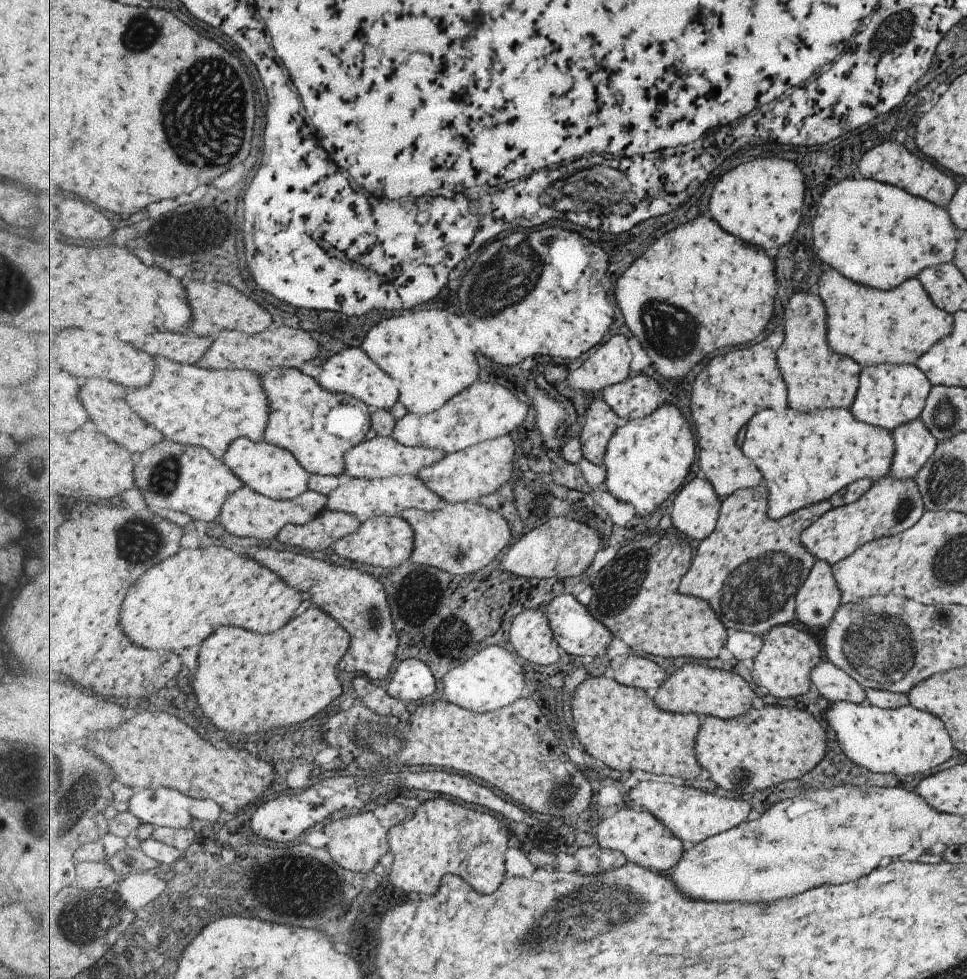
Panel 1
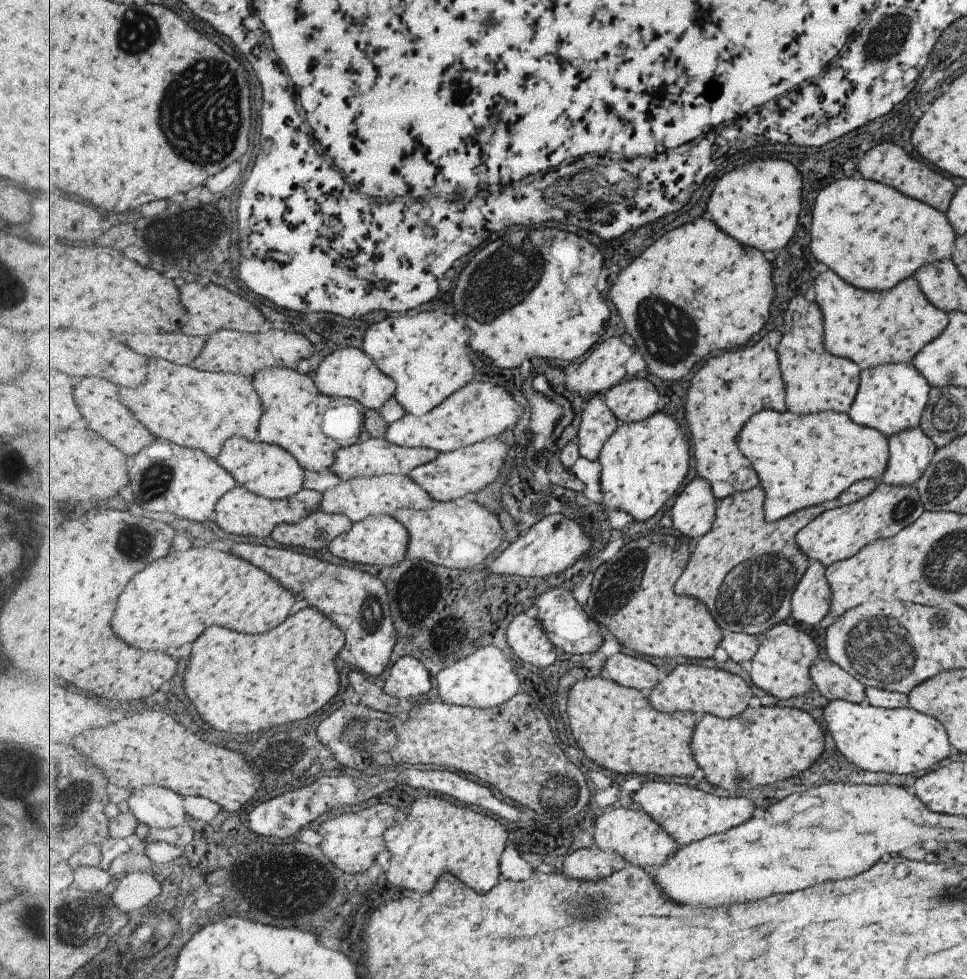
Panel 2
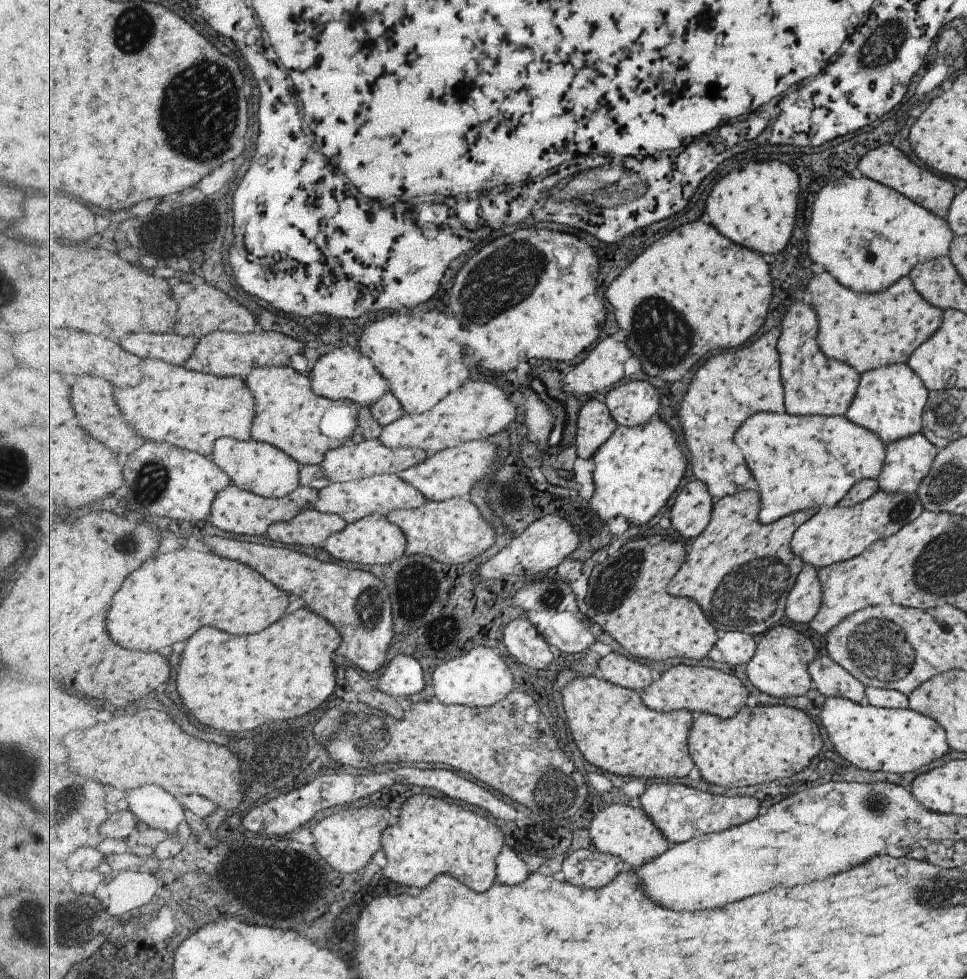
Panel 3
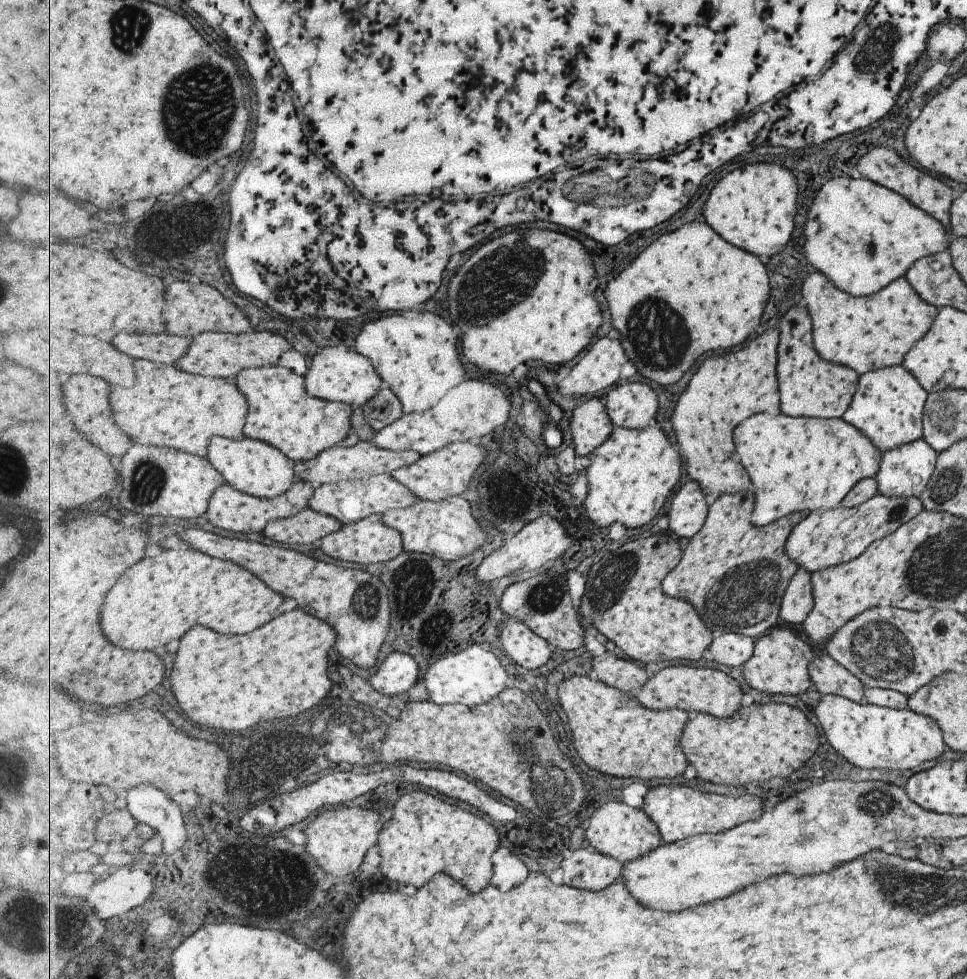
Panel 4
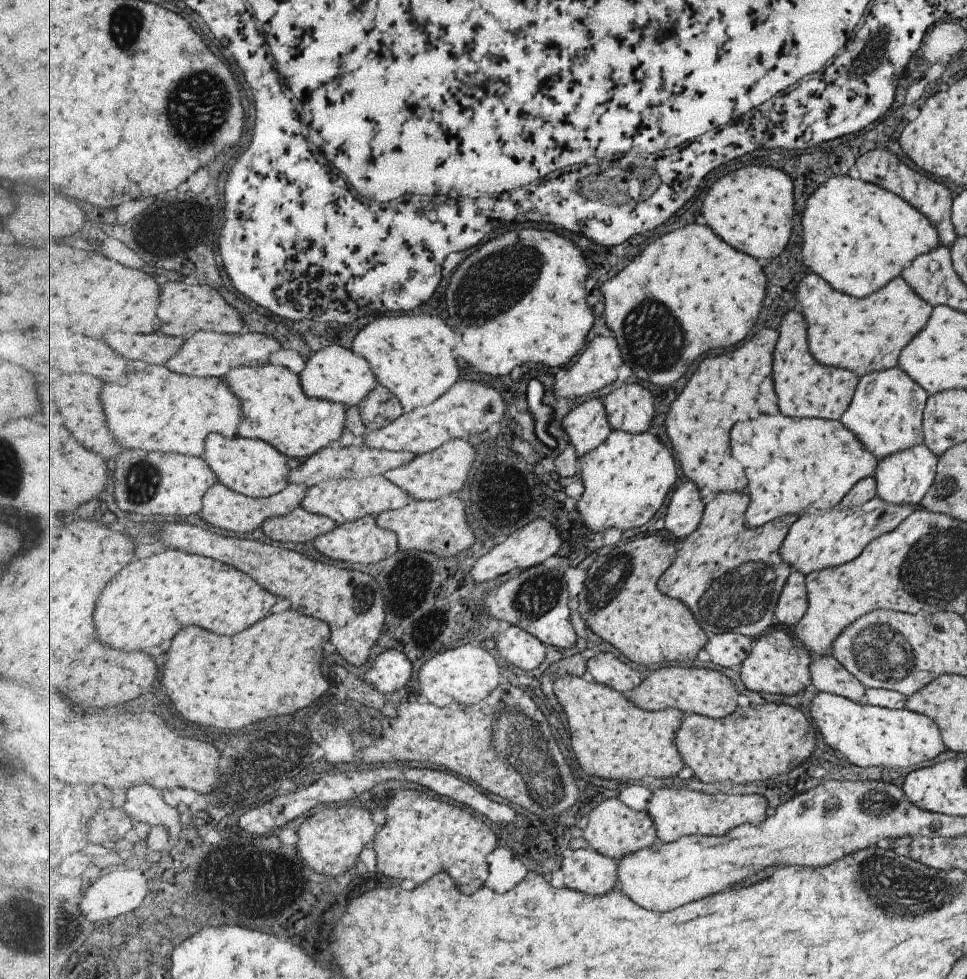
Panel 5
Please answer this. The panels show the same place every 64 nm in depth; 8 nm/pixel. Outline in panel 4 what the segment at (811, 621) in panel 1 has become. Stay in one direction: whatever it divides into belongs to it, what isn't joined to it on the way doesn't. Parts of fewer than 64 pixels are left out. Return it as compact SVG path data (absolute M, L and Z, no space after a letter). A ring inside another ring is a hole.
M800 568L785 593L779 614L787 624L798 626L797 624L802 625L807 620L813 608L812 574L805 568Z

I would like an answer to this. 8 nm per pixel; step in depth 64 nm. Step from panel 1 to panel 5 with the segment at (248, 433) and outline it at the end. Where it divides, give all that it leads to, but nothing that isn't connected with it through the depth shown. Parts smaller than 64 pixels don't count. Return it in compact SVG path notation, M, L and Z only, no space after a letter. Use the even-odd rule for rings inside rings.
M131 362L131 382L127 386L105 384L103 406L107 406L111 432L127 450L173 450L203 456L205 438L211 432L227 434L229 438L240 436L237 430L241 424L241 400L223 380L179 376L165 366L149 366L147 362Z

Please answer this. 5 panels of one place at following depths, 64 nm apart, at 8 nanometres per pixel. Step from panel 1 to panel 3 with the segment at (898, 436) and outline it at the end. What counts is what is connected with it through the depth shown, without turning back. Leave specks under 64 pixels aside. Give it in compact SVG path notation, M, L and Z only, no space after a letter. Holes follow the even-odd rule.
M920 432L885 446L881 471L875 479L878 490L890 494L916 493L936 452Z

